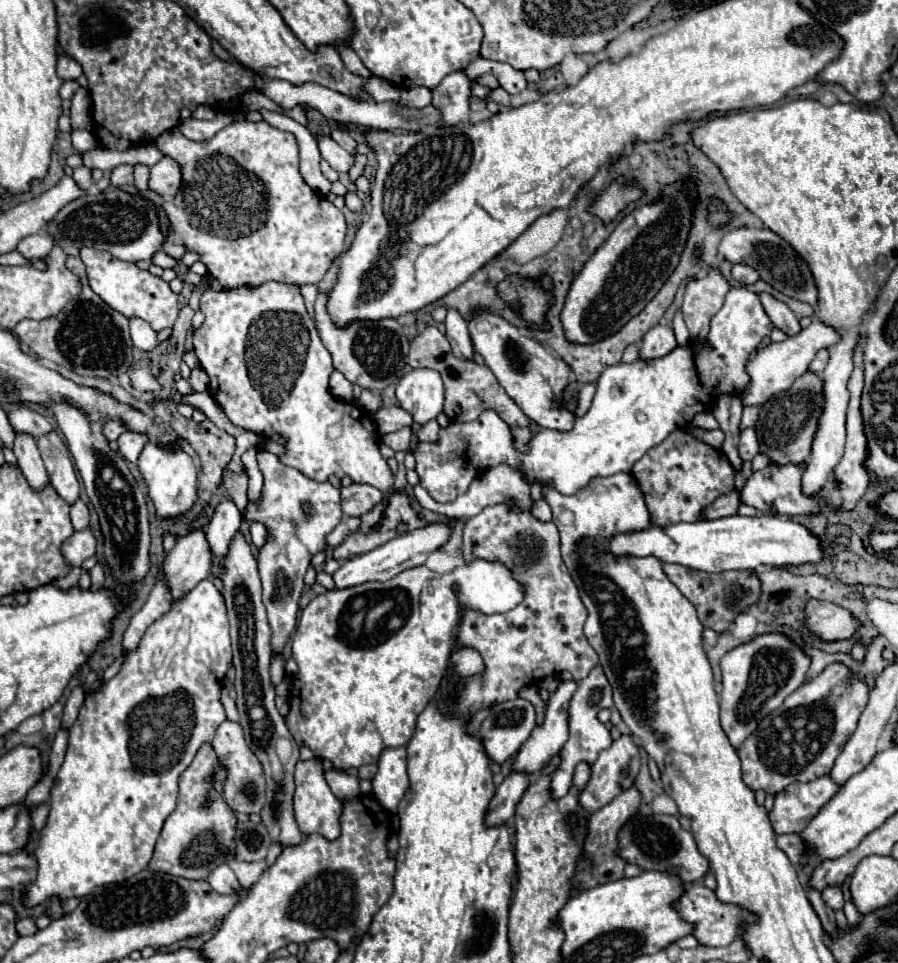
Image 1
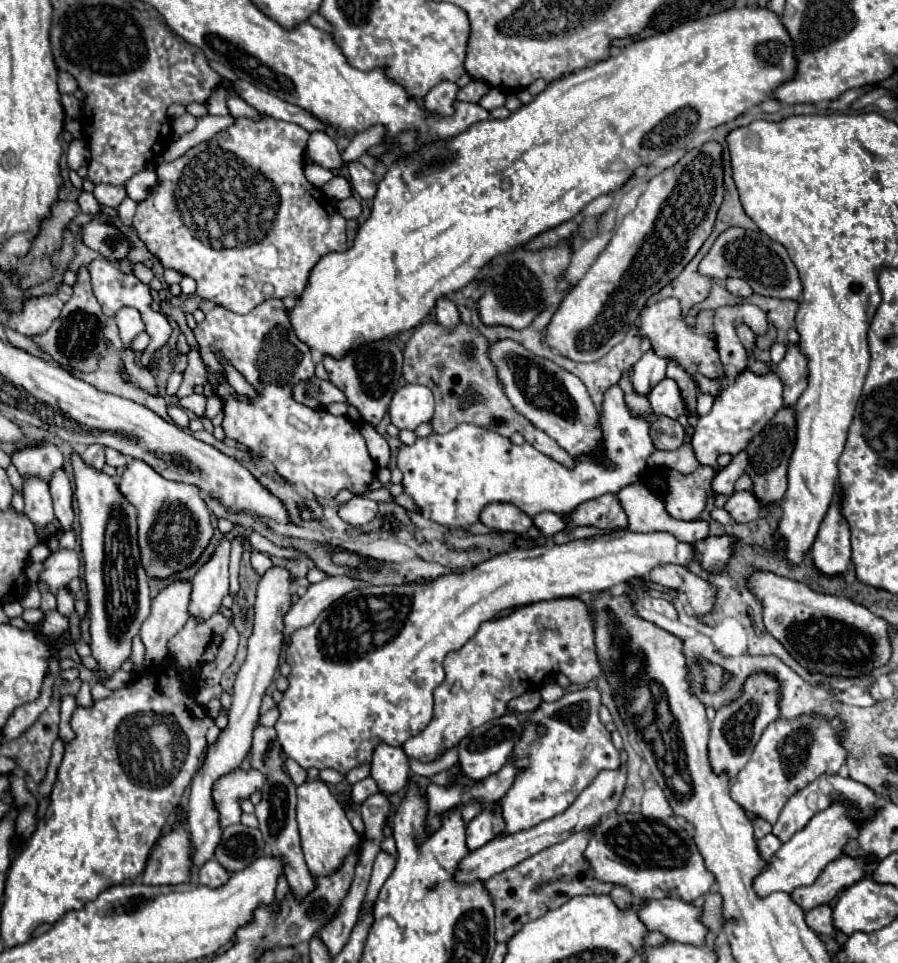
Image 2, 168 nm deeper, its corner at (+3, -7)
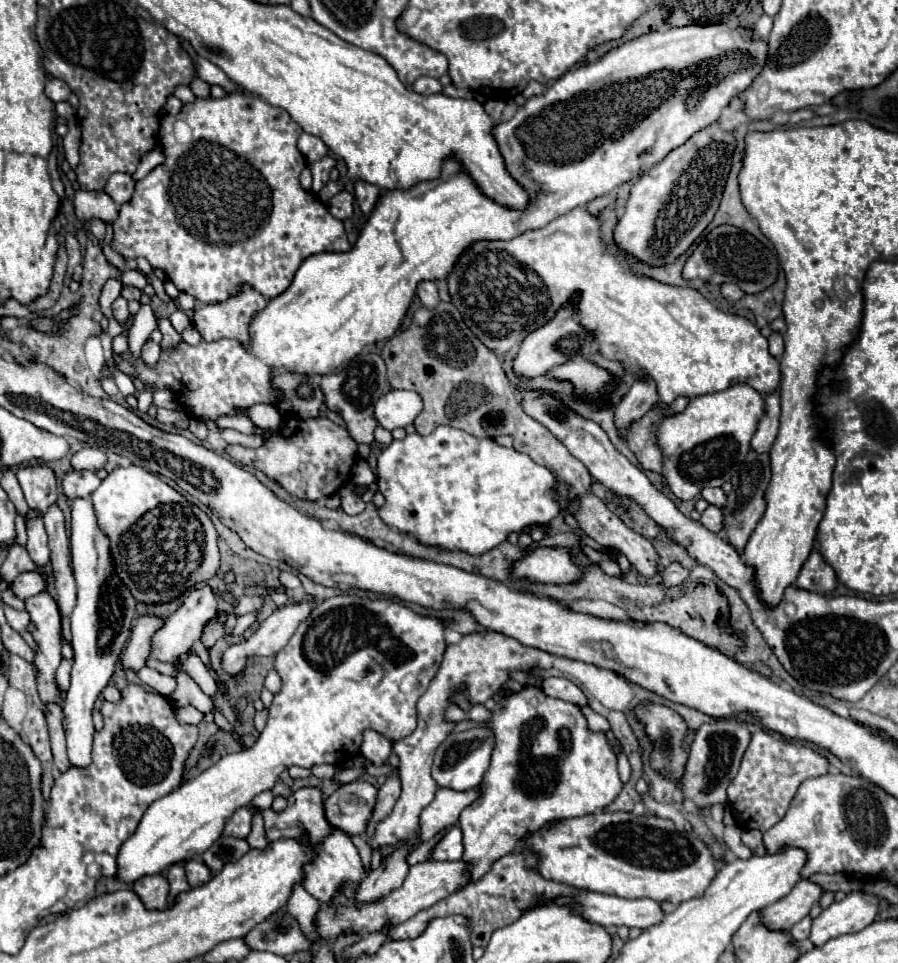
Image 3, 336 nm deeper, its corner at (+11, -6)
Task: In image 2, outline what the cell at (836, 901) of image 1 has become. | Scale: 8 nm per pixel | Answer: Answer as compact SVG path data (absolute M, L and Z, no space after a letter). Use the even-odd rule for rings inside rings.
M818 905L812 911L806 913L806 923L816 931L816 933L824 933L824 935L832 935L834 927L832 927L832 907L830 905Z

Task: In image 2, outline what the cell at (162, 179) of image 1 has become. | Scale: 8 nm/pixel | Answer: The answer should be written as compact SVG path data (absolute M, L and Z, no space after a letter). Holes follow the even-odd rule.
M140 171L136 173L128 183L126 183L126 191L128 191L128 197L134 199L136 203L144 201L148 197L148 191L158 183L158 175L154 171Z

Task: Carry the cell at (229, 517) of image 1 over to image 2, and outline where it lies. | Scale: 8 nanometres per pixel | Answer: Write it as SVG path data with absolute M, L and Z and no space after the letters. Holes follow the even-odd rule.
M222 537L202 569L192 579L192 601L190 615L194 617L210 617L222 605L222 597L228 593L228 557L230 557L230 541Z

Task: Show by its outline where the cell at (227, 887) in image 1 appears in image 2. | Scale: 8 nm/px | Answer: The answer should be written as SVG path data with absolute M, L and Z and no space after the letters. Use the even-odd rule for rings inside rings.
M214 859L206 861L200 867L198 875L200 875L200 883L206 885L206 887L210 887L210 889L216 889L216 887L224 885L228 881L228 877L230 877L230 873L218 861L214 861Z

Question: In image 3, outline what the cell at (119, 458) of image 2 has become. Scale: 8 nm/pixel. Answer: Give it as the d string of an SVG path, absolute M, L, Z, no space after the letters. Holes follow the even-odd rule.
M84 446L80 452L76 452L70 460L70 466L72 470L80 472L80 470L100 470L106 466L106 452L100 450L98 446Z

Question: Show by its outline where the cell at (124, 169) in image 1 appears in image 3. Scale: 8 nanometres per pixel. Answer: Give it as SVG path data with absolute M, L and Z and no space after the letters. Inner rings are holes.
M78 190L74 196L74 212L86 226L92 220L102 220L112 224L118 218L118 204L106 192L86 192Z

